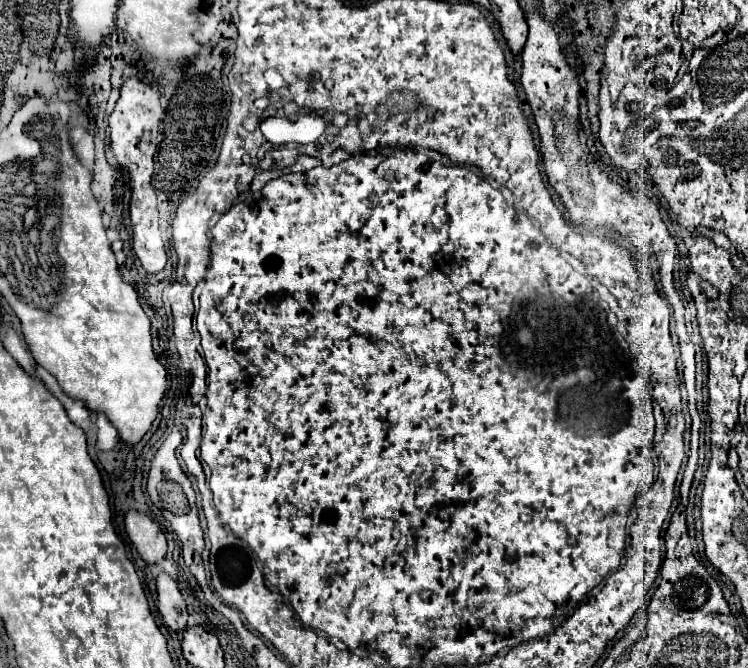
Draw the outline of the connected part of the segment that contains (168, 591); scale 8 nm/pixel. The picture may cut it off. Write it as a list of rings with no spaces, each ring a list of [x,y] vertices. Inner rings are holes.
[[[158,575],[156,587],[158,587],[158,611],[160,611],[160,615],[164,617],[164,621],[170,629],[174,629],[176,633],[182,635],[184,627],[186,627],[188,611],[186,611],[186,603],[184,603],[176,583],[168,575]]]

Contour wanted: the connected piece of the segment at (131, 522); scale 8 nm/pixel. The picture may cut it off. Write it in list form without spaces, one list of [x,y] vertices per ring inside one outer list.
[[[128,511],[126,513],[126,533],[134,543],[138,555],[148,563],[160,563],[166,557],[166,537],[160,525],[144,513]]]

